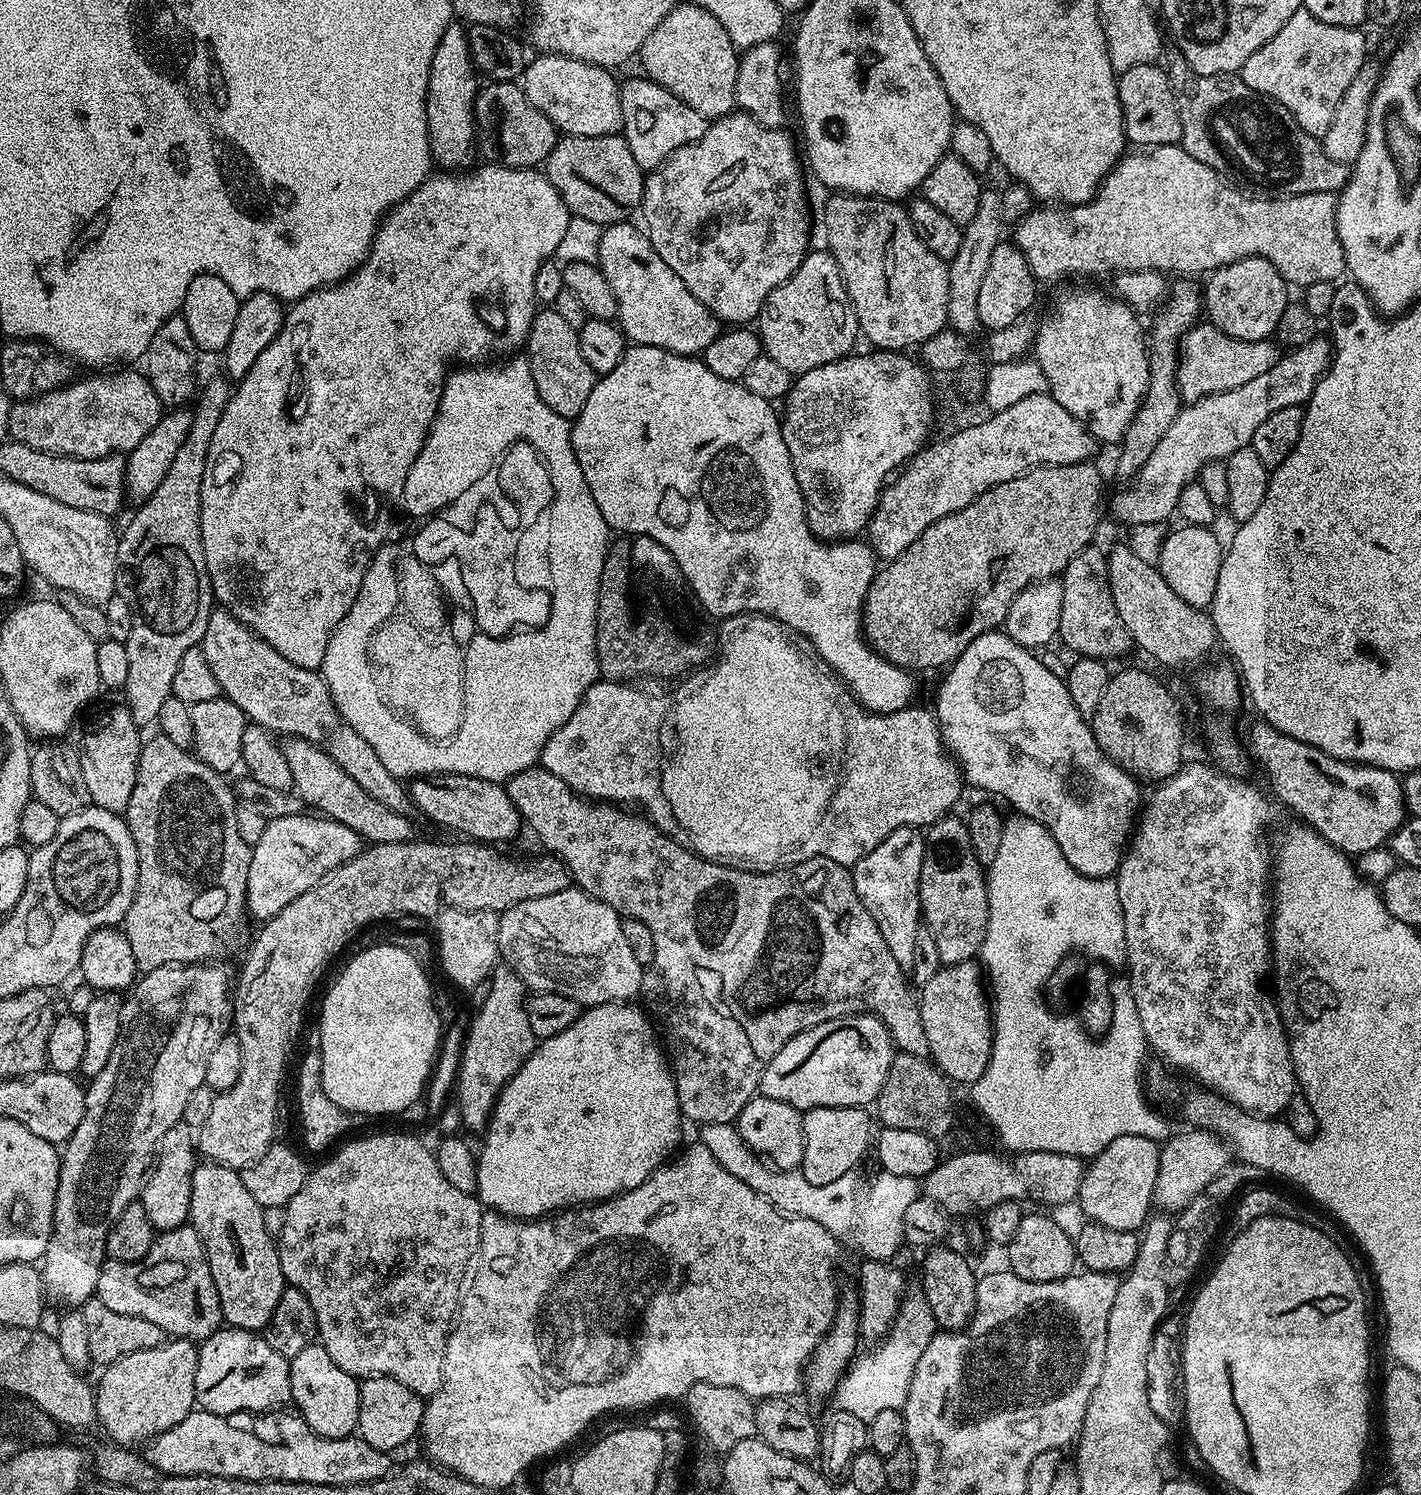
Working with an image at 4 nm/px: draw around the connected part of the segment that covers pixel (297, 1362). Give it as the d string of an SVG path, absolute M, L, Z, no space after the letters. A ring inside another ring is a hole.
M313 1342L310 1346L306 1346L306 1350L301 1350L297 1356L291 1357L288 1369L290 1370L290 1390L292 1391L291 1403L300 1417L308 1423L310 1430L314 1430L322 1438L331 1440L346 1438L357 1431L356 1423L360 1413L360 1380L346 1374L346 1370L342 1370L342 1366L334 1363L334 1358L330 1358L330 1354L326 1354L326 1350L319 1342Z

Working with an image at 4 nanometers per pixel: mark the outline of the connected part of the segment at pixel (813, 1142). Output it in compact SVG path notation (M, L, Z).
M822 1106L809 1108L803 1113L804 1149L799 1172L804 1175L810 1186L830 1186L842 1174L856 1172L863 1162L864 1155L869 1155L874 1142L874 1116L867 1107Z

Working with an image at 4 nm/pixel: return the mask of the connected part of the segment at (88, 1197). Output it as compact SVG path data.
M212 962L207 966L171 964L153 972L143 973L137 979L131 991L127 993L124 1000L124 1009L122 1010L120 1037L114 1046L114 1054L110 1054L110 1062L106 1062L106 1066L102 1066L102 1074L91 1077L89 1084L92 1085L86 1088L82 1096L84 1101L82 1122L78 1122L78 1130L74 1130L74 1134L66 1141L62 1148L58 1194L54 1202L52 1233L50 1234L50 1242L44 1251L42 1267L40 1268L40 1276L44 1279L44 1291L51 1303L53 1300L56 1304L68 1304L64 1306L76 1310L84 1305L85 1302L95 1297L100 1267L104 1265L106 1259L104 1254L106 1234L114 1226L114 1222L118 1222L118 1214L122 1214L122 1210L126 1210L128 1204L137 1203L140 1189L144 1187L144 1181L154 1163L153 1156L157 1149L159 1149L162 1134L166 1134L166 1130L170 1130L170 1126L183 1121L186 1101L190 1098L190 1094L194 1094L194 1090L198 1090L198 1086L205 1084L206 1062L209 1060L212 1051L214 1051L214 1046L218 1046L218 1042L222 1042L222 1038L229 1035L230 1029L234 1024L234 1004L230 999L230 980L228 984L228 972L223 968L224 966L220 962Z

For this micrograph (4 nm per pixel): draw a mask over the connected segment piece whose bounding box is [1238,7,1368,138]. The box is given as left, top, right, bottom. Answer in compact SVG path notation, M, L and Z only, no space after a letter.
M1300 7L1290 14L1286 26L1282 26L1270 42L1258 46L1258 50L1246 58L1238 79L1257 96L1290 110L1294 122L1298 122L1306 134L1323 137L1326 126L1334 119L1334 110L1338 110L1338 102L1342 102L1342 94L1346 94L1350 82L1354 82L1366 62L1368 44L1362 33L1360 28L1330 26L1330 22L1322 22Z

